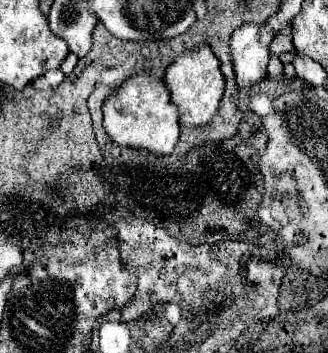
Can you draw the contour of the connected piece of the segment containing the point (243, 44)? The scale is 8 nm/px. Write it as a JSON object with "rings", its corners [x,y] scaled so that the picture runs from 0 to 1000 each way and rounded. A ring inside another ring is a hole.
{"rings":[[[744,68],[707,96],[701,136],[726,249],[768,244],[811,215],[829,108],[835,91],[817,68]]]}

